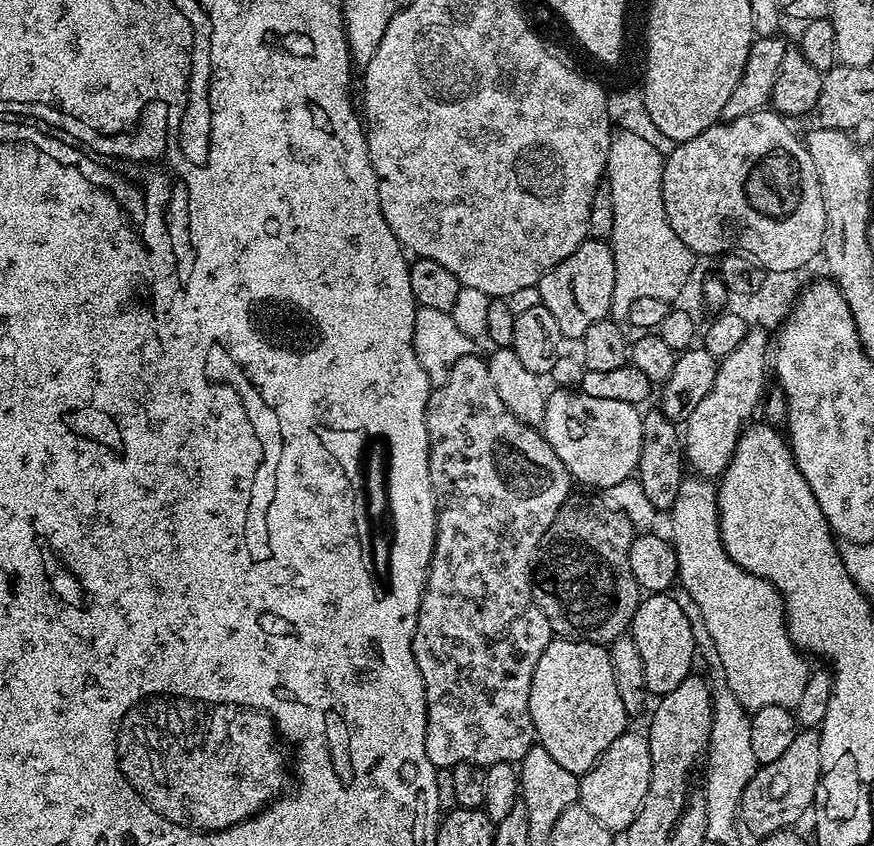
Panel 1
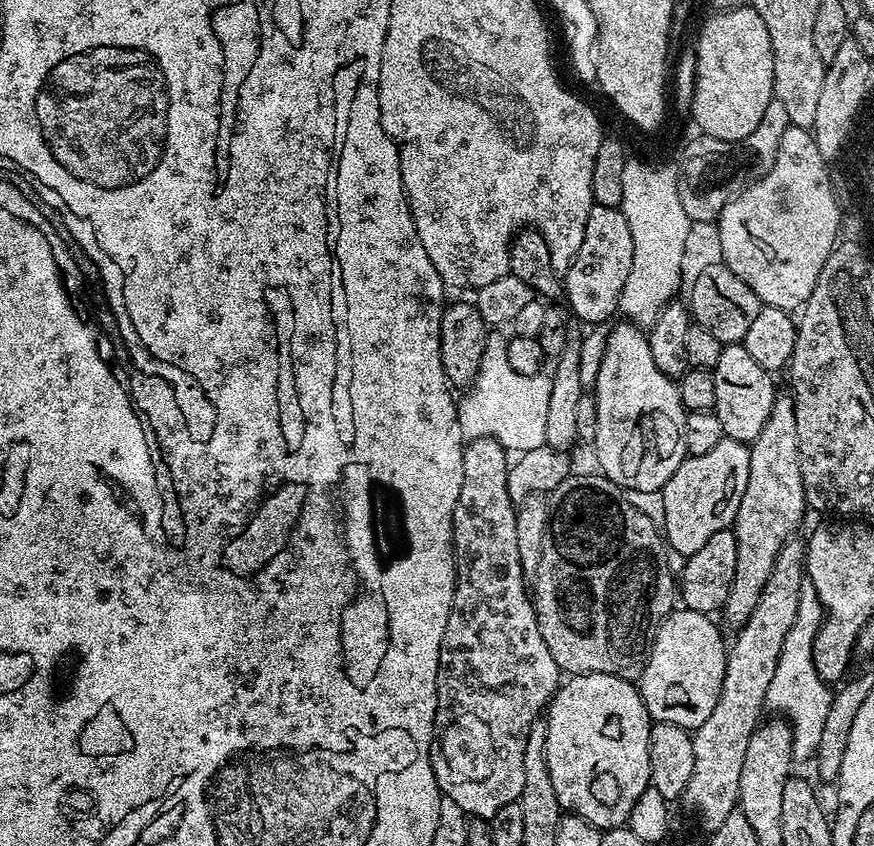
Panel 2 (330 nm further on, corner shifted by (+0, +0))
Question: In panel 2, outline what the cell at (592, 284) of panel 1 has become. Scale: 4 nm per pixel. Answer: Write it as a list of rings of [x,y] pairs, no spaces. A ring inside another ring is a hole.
[[[593,203],[586,218],[582,246],[578,246],[574,262],[562,276],[564,300],[571,315],[581,325],[604,326],[612,315],[617,315],[622,286],[626,286],[630,266],[634,266],[634,238],[630,238],[630,222],[626,222],[619,208]]]

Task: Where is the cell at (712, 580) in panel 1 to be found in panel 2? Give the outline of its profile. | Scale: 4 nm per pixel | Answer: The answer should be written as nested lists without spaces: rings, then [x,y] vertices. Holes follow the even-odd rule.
[[[811,582],[800,587],[798,614],[794,626],[782,642],[782,654],[778,654],[778,666],[774,666],[774,678],[770,690],[766,690],[766,705],[779,714],[792,729],[792,759],[811,761],[818,750],[818,741],[824,728],[827,712],[830,711],[833,689],[829,681],[822,679],[814,666],[814,638],[824,620],[824,607]]]

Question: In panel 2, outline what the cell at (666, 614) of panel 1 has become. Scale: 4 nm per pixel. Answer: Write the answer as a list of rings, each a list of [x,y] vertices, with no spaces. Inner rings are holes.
[[[681,607],[660,623],[638,681],[640,697],[653,721],[670,722],[674,726],[695,730],[710,718],[722,690],[728,661],[721,625],[712,620],[715,619],[711,615]]]

